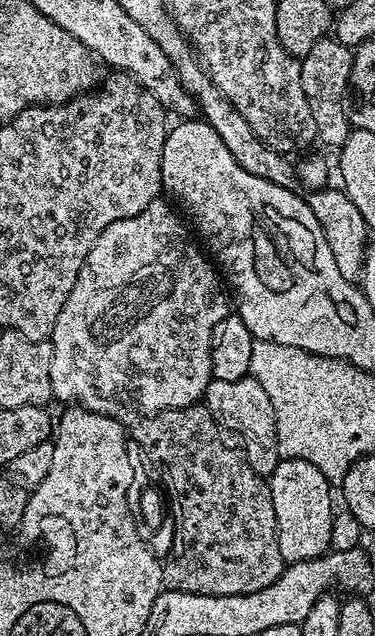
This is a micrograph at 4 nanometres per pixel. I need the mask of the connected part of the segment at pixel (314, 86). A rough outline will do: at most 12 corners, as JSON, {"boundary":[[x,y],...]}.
{"boundary":[[335,38],[300,57],[317,140],[343,145],[353,52]]}

